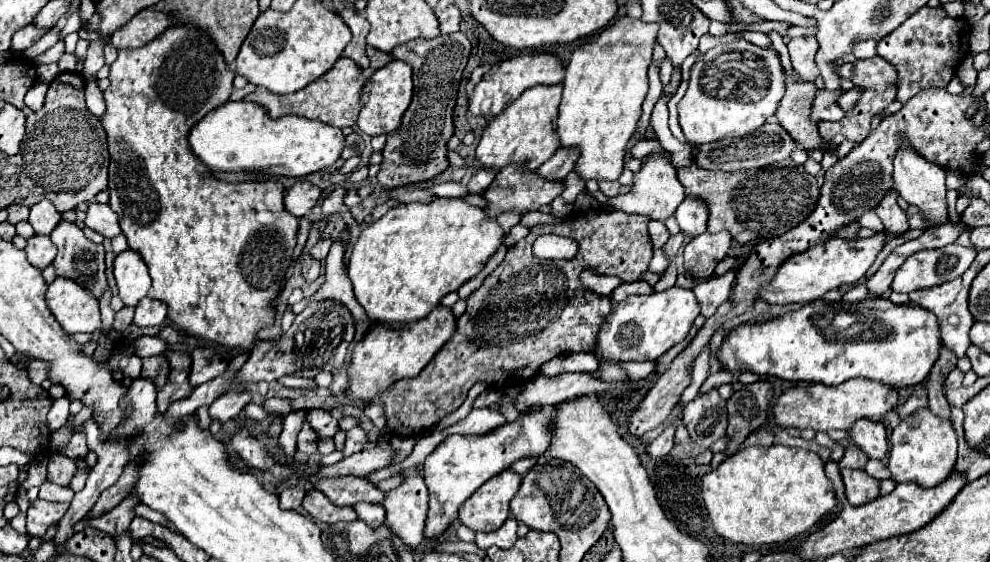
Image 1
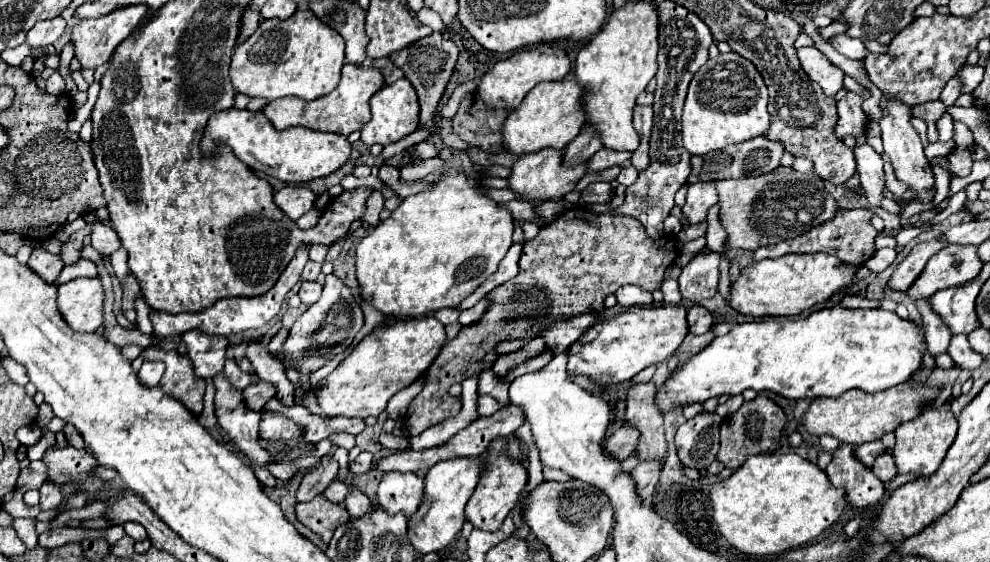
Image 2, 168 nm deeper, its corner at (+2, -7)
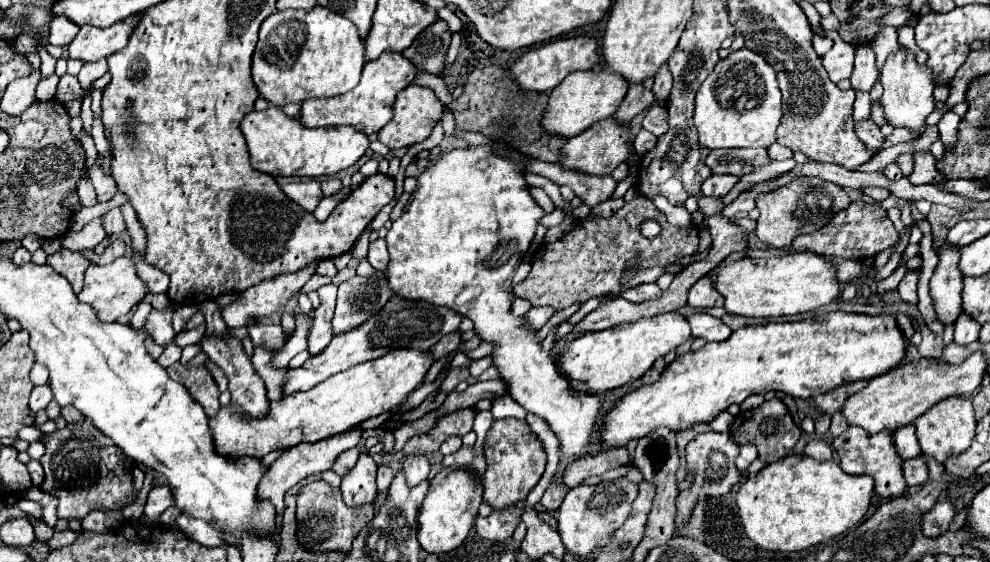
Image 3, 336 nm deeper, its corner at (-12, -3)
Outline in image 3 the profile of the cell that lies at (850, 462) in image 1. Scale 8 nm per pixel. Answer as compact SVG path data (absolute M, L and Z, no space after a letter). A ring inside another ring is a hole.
M906 424L906 426L898 428L896 434L894 434L894 444L896 444L898 454L900 454L904 460L922 456L922 450L920 450L918 440L916 440L916 434L914 434L914 424Z

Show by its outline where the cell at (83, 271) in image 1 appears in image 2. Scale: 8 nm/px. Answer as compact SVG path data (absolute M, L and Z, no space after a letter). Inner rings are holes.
M84 228L84 230L78 230L78 232L74 232L74 234L68 238L68 242L64 242L64 244L62 244L60 258L64 260L64 264L66 264L66 266L70 266L70 264L76 264L76 262L80 260L82 240L84 240L84 236L86 236L86 234L90 234L90 228Z

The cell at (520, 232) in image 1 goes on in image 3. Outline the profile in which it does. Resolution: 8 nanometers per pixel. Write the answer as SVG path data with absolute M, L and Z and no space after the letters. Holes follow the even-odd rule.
M392 296L388 300L388 304L378 314L368 318L364 324L334 336L330 346L326 348L326 352L322 352L314 358L308 358L304 362L304 366L300 366L296 370L288 370L284 394L298 392L298 390L310 390L312 386L316 386L318 382L324 382L332 374L338 374L342 370L348 370L348 368L368 362L368 360L376 360L396 348L418 348L418 350L426 352L442 336L456 332L460 322L462 322L462 316L458 316L456 312L450 312L450 308L434 306L424 300L404 300L400 296Z

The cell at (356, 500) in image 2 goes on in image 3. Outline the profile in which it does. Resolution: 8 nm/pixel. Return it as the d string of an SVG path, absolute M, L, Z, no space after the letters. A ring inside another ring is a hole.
M362 452L358 464L342 478L340 490L348 506L362 506L376 500L376 462L370 454Z

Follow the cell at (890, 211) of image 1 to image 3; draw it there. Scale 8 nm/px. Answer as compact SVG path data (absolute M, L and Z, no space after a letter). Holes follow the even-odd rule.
M866 118L866 120L860 120L854 124L854 130L858 134L858 138L872 150L872 152L878 152L882 148L882 142L884 142L884 136L878 128L878 124L872 120L872 118Z

